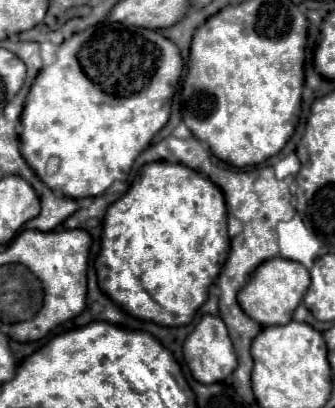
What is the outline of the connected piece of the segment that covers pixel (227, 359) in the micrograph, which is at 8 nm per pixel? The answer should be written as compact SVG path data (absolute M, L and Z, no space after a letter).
M205 314L201 318L201 322L195 326L195 330L187 336L187 340L183 344L183 354L185 354L185 362L187 362L193 378L201 384L223 382L237 368L237 356L235 356L233 344L229 340L227 328L219 316Z

